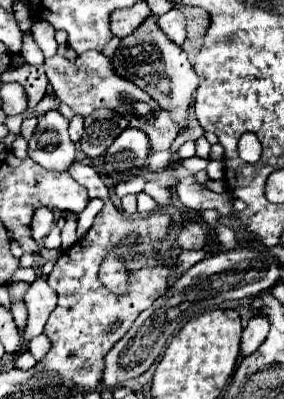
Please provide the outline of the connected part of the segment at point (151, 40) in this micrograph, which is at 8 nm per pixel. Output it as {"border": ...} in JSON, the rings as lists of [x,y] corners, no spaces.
{"border":[[[149,16],[137,30],[133,30],[131,36],[121,40],[117,52],[111,56],[111,66],[121,78],[131,80],[149,96],[153,96],[153,100],[157,100],[161,108],[171,112],[171,116],[179,124],[185,122],[191,96],[197,90],[197,74],[193,72],[193,66],[189,64],[187,54],[181,50],[181,46],[173,44],[157,26],[155,16]]]}

